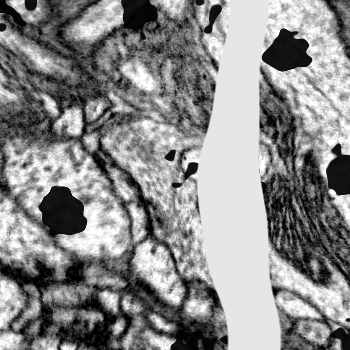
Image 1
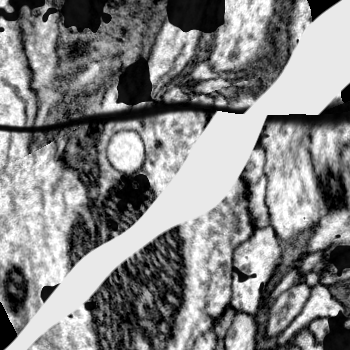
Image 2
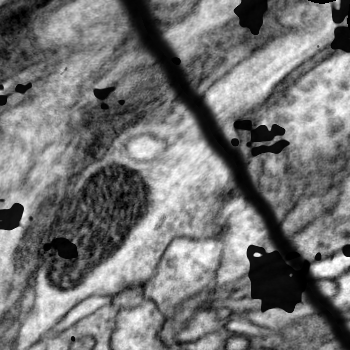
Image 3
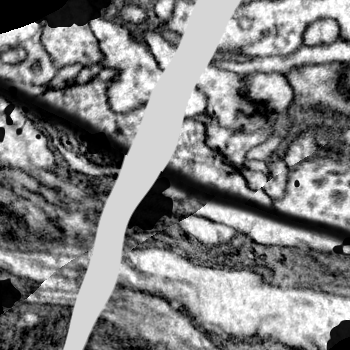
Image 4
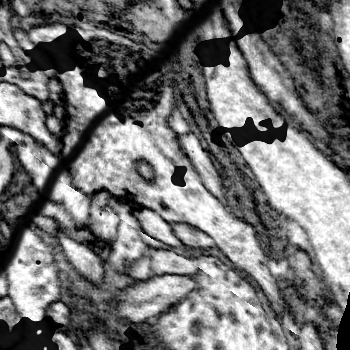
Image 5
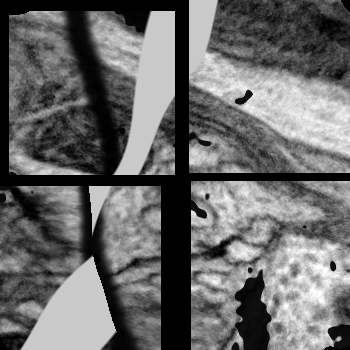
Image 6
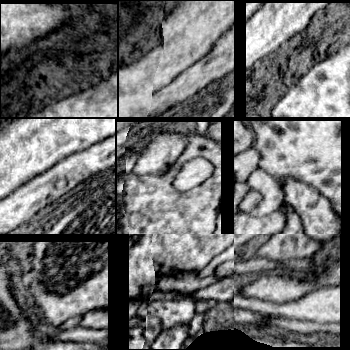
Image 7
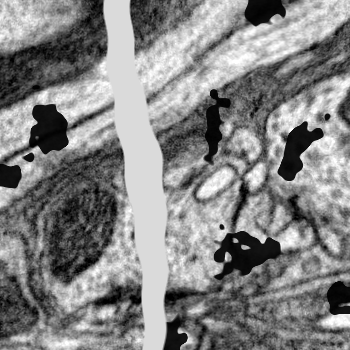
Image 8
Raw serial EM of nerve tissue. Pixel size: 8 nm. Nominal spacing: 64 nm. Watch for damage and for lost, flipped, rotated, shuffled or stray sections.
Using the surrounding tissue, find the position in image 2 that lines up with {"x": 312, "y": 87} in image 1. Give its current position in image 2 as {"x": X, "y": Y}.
{"x": 5, "y": 148}

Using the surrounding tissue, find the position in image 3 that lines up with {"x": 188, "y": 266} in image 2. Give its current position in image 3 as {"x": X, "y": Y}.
{"x": 130, "y": 233}

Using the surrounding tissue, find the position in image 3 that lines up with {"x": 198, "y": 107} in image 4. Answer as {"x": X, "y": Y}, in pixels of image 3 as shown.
{"x": 220, "y": 247}

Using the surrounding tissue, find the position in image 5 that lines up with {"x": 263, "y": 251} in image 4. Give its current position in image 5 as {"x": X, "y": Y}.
{"x": 265, "y": 228}

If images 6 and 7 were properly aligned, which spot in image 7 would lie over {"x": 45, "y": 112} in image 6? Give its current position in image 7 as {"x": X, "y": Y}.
{"x": 28, "y": 276}

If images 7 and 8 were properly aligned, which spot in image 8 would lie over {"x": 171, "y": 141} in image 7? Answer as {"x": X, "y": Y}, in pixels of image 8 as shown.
{"x": 200, "y": 143}

